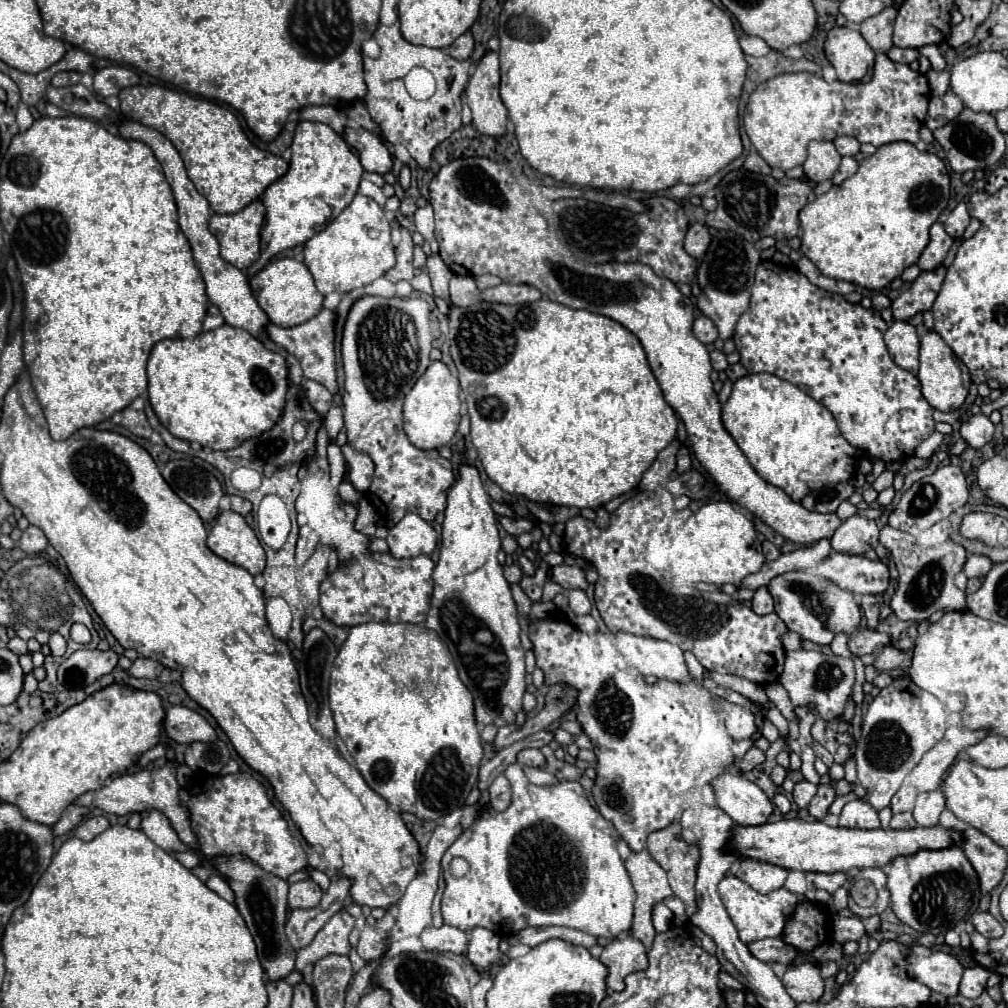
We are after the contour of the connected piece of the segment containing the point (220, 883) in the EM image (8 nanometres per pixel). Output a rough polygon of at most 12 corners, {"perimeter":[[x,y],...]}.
{"perimeter":[[210,875],[206,881],[222,899],[234,903],[234,891],[222,877]]}

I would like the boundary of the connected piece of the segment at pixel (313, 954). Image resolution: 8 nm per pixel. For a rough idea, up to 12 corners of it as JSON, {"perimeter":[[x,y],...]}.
{"perimeter":[[338,911],[298,951],[296,969],[312,983],[312,965],[330,953],[348,955],[354,917]]}

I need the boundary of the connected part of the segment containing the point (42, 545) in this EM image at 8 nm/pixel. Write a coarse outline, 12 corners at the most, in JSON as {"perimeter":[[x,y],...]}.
{"perimeter":[[34,525],[22,531],[18,547],[24,553],[42,553],[46,535]]}

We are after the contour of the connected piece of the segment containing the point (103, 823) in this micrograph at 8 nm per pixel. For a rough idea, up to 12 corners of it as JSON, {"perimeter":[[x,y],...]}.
{"perimeter":[[104,815],[84,819],[74,835],[92,841],[110,823]]}

